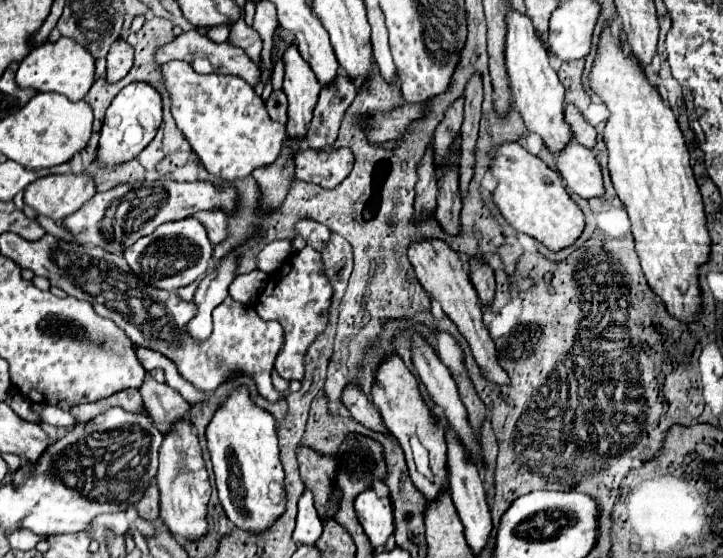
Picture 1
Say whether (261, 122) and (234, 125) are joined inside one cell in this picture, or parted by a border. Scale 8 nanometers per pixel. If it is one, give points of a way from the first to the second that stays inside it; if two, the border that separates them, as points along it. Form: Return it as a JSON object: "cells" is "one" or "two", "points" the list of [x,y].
{"cells":"one","points":[[248,124]]}

